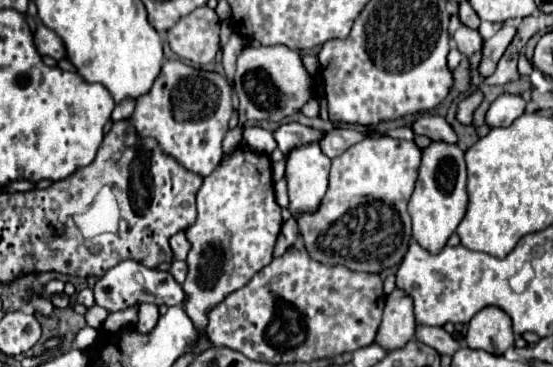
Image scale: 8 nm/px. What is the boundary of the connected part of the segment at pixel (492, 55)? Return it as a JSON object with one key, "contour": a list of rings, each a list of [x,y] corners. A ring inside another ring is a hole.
{"contour":[[[505,22],[503,28],[495,36],[485,40],[483,56],[481,56],[481,62],[477,66],[477,72],[479,72],[481,78],[489,78],[495,72],[497,62],[501,60],[505,48],[513,40],[513,36],[515,36],[515,22]]]}

